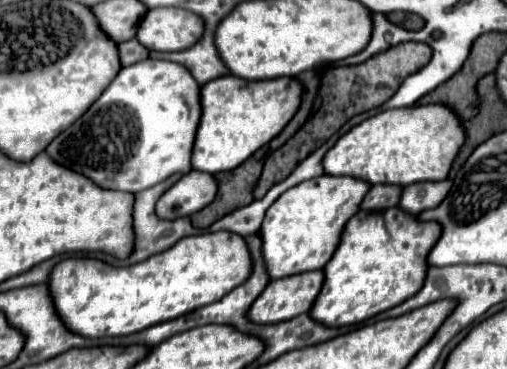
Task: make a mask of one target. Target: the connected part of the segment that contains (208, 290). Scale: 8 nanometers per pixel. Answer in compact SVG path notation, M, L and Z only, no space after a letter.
M230 231L190 235L174 247L130 267L112 267L90 257L68 257L50 275L50 293L66 327L84 337L118 337L142 331L220 301L252 273L246 241Z

